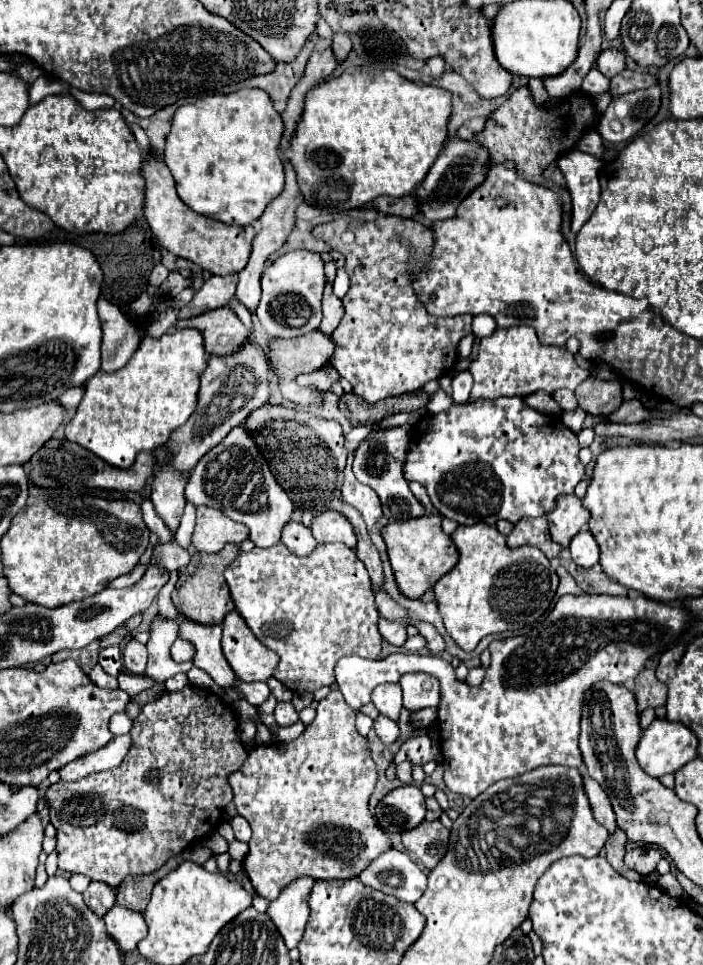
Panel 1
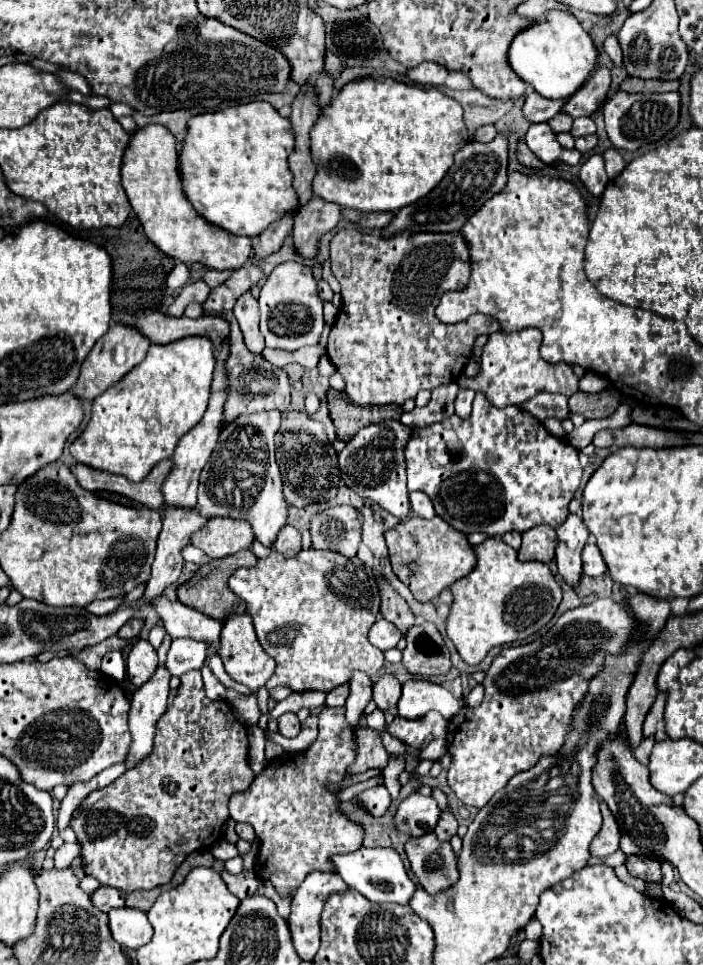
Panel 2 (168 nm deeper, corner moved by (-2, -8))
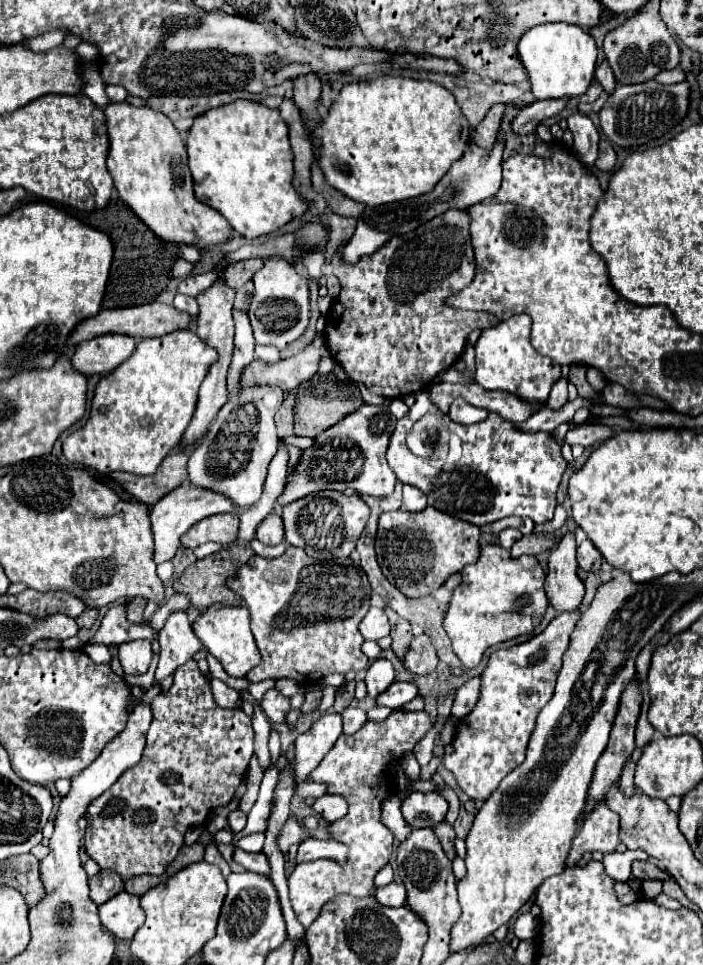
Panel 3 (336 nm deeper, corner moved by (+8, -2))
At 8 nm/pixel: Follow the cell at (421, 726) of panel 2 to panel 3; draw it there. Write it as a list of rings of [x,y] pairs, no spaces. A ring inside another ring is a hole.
[[[393,711],[381,723],[367,721],[357,733],[341,735],[329,755],[325,755],[323,761],[311,771],[311,779],[315,783],[325,783],[327,793],[341,795],[349,803],[347,815],[329,823],[329,837],[345,843],[349,847],[349,855],[345,865],[333,863],[331,859],[317,859],[299,863],[291,873],[291,905],[305,929],[319,917],[323,905],[329,903],[329,899],[337,895],[367,897],[373,893],[373,879],[377,875],[377,869],[389,863],[393,847],[393,833],[381,823],[383,801],[389,795],[397,793],[391,765],[397,763],[405,753],[413,751],[413,747],[425,737],[431,727],[433,721],[425,711]]]

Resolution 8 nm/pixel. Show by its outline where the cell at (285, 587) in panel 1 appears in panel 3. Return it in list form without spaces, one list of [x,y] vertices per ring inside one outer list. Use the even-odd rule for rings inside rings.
[[[289,547],[277,559],[265,559],[255,555],[237,571],[237,577],[229,579],[227,583],[237,595],[243,597],[251,611],[251,631],[261,653],[261,663],[245,675],[251,683],[259,683],[263,679],[289,677],[295,679],[299,685],[307,687],[321,681],[329,673],[361,671],[367,667],[369,659],[361,653],[361,643],[365,639],[359,633],[357,625],[369,611],[371,587],[365,571],[355,565],[353,559],[345,557],[317,561],[313,557],[307,557],[303,549]]]

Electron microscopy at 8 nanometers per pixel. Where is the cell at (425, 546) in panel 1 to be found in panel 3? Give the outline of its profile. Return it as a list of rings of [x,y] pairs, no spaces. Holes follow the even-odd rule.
[[[433,507],[419,513],[405,509],[383,513],[375,539],[377,559],[389,583],[393,583],[405,597],[419,599],[433,589],[439,589],[449,575],[479,559],[479,533],[479,527],[461,523],[461,519],[453,519]]]

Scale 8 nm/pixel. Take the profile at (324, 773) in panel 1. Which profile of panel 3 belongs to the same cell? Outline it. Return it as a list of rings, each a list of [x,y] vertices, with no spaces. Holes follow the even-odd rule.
[[[293,817],[287,819],[281,835],[279,835],[279,847],[281,851],[287,851],[289,845],[293,843],[303,843],[307,839],[307,831],[303,829],[303,825],[299,821],[295,821]]]

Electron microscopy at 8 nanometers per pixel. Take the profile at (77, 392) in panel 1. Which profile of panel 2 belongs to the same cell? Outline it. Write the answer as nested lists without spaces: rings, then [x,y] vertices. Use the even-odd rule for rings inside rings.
[[[113,323],[109,327],[109,331],[95,343],[91,353],[87,355],[83,369],[81,369],[81,375],[79,375],[77,383],[71,387],[71,393],[79,399],[95,399],[107,387],[115,385],[121,377],[125,377],[125,373],[129,373],[135,365],[139,365],[145,359],[149,345],[151,345],[151,341],[133,325]]]

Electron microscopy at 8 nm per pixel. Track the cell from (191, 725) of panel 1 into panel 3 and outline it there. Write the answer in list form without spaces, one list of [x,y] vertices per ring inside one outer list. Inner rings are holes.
[[[193,659],[175,671],[171,689],[161,691],[153,699],[151,711],[153,721],[147,731],[147,745],[141,761],[127,769],[85,813],[89,821],[85,829],[85,849],[89,857],[95,859],[101,869],[113,869],[123,879],[143,873],[163,875],[183,847],[187,829],[205,823],[213,807],[227,805],[233,799],[253,755],[251,717],[243,711],[221,709],[213,699],[209,679],[199,671],[197,661]]]

